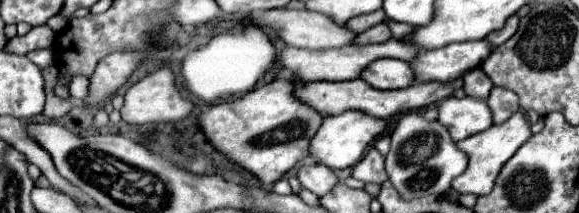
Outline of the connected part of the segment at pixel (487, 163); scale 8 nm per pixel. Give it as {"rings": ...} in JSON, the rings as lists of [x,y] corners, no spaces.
{"rings":[[[515,112],[509,120],[505,120],[503,124],[493,124],[491,128],[483,130],[483,132],[477,132],[461,142],[457,142],[457,146],[467,154],[471,156],[469,158],[469,166],[467,170],[457,176],[451,184],[453,190],[457,190],[459,194],[475,194],[475,196],[483,196],[483,194],[489,194],[491,188],[493,188],[493,182],[501,170],[501,166],[533,136],[531,132],[531,122],[525,118],[523,112]]]}

